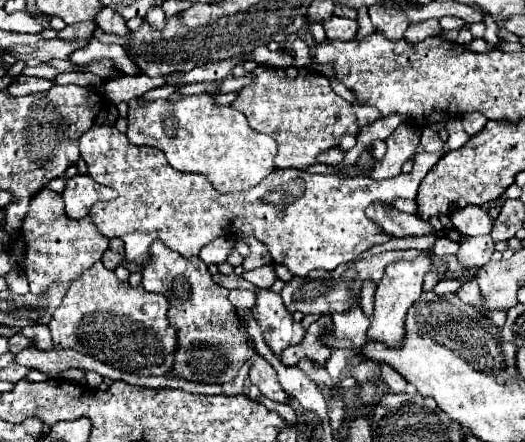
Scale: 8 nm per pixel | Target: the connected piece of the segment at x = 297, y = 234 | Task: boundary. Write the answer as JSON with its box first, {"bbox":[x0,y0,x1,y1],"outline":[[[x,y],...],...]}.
{"bbox":[81,125,441,277],"outline":[[[93,125],[81,139],[81,157],[89,167],[89,175],[99,183],[119,191],[119,197],[109,203],[95,203],[91,207],[91,219],[97,229],[111,237],[119,237],[125,243],[125,261],[143,267],[149,263],[149,247],[155,239],[163,241],[169,249],[181,253],[185,259],[199,255],[201,247],[217,237],[231,237],[237,233],[237,225],[243,227],[247,223],[253,227],[255,237],[265,243],[273,261],[277,265],[285,265],[293,275],[305,277],[311,269],[335,269],[343,261],[355,259],[359,253],[387,243],[391,235],[381,231],[381,227],[367,218],[367,205],[374,201],[393,199],[414,199],[421,179],[429,173],[429,169],[441,159],[441,153],[419,153],[413,159],[413,171],[409,175],[399,175],[395,178],[375,180],[370,177],[339,177],[339,175],[313,175],[297,169],[275,169],[269,179],[263,179],[257,187],[241,193],[219,193],[205,175],[185,173],[173,169],[165,153],[155,147],[133,147],[125,133],[119,133],[111,125]]]}

